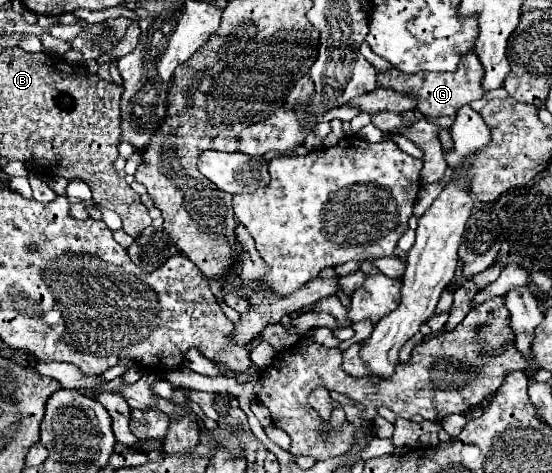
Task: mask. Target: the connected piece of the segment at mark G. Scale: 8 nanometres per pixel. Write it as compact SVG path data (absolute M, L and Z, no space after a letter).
M467 52L461 62L459 62L459 68L455 72L429 72L429 74L413 74L413 76L407 76L403 72L397 72L397 68L391 68L389 72L385 74L379 74L377 76L377 84L381 88L393 88L393 90L403 90L403 92L413 92L417 98L419 98L419 104L417 104L417 110L421 114L429 114L433 118L437 116L453 116L457 114L457 110L473 100L481 100L485 96L485 90L481 86L481 80L483 80L483 66L479 62L479 58L473 54L473 52Z

